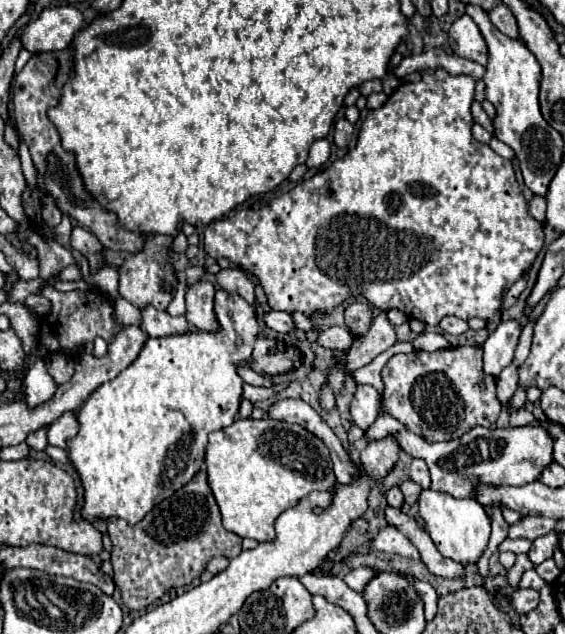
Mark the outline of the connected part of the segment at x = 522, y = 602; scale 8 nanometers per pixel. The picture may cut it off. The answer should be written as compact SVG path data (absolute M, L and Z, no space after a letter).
M517 590L513 596L511 596L511 604L513 608L519 612L519 614L525 614L525 612L531 612L537 608L539 604L539 592L537 590Z

